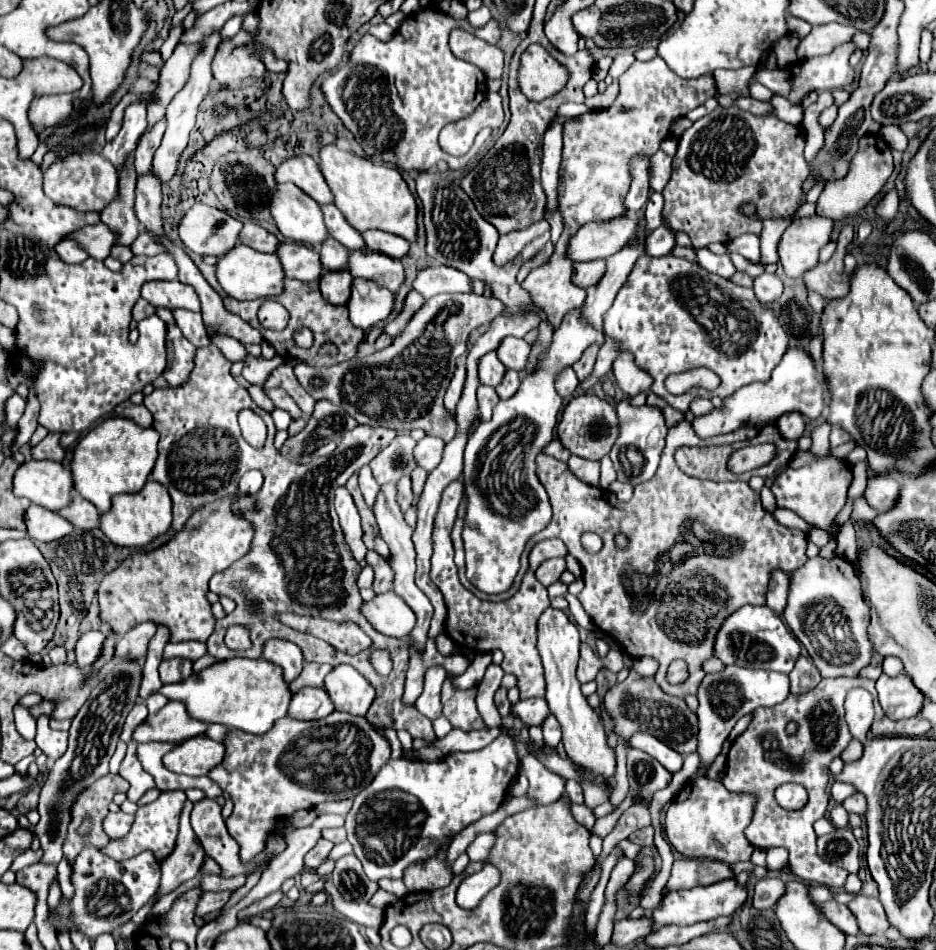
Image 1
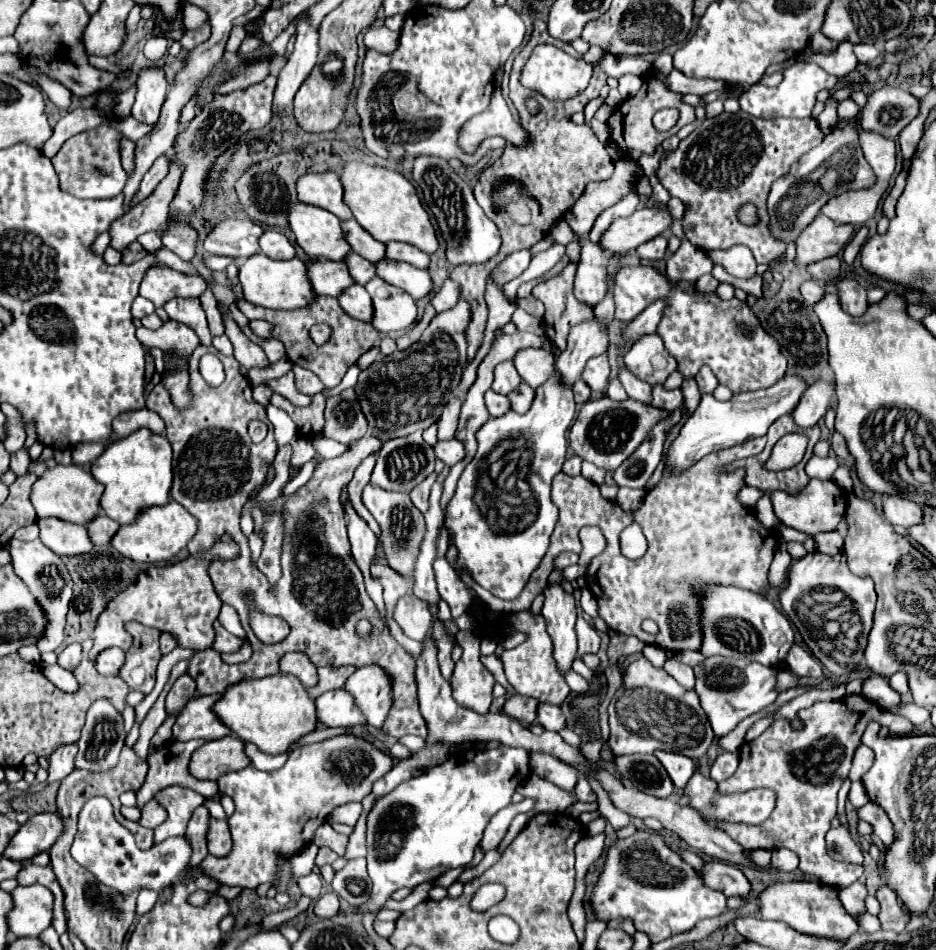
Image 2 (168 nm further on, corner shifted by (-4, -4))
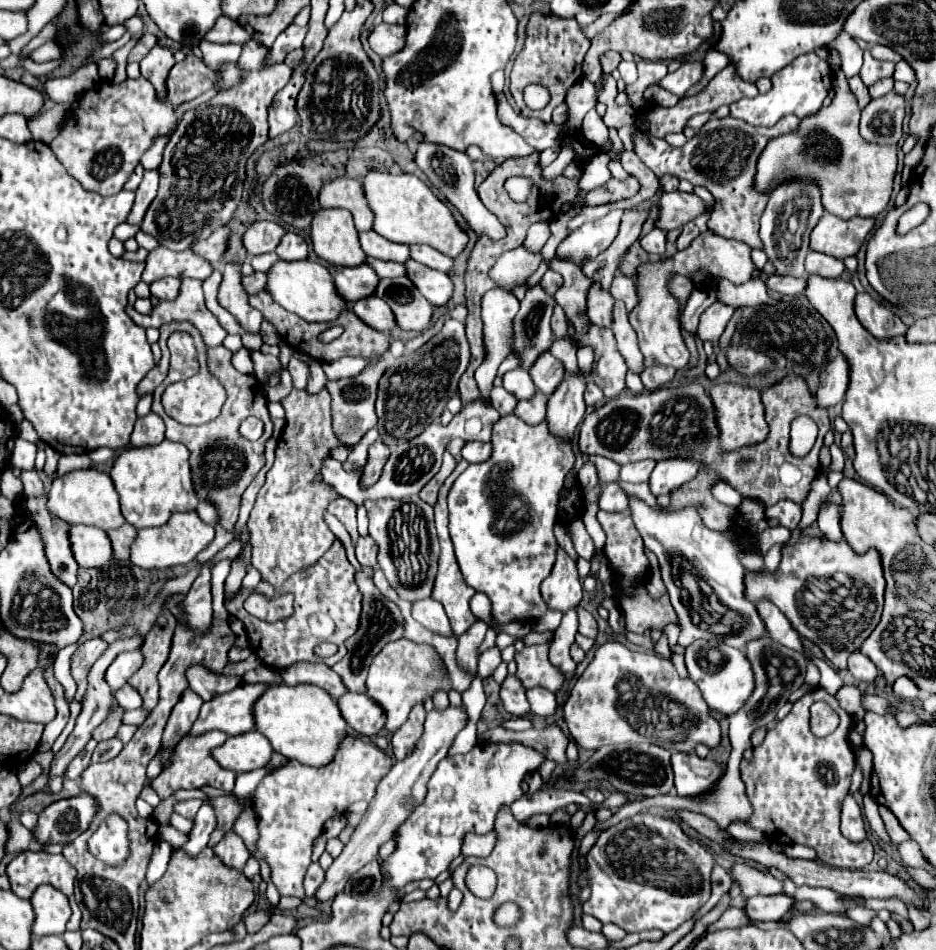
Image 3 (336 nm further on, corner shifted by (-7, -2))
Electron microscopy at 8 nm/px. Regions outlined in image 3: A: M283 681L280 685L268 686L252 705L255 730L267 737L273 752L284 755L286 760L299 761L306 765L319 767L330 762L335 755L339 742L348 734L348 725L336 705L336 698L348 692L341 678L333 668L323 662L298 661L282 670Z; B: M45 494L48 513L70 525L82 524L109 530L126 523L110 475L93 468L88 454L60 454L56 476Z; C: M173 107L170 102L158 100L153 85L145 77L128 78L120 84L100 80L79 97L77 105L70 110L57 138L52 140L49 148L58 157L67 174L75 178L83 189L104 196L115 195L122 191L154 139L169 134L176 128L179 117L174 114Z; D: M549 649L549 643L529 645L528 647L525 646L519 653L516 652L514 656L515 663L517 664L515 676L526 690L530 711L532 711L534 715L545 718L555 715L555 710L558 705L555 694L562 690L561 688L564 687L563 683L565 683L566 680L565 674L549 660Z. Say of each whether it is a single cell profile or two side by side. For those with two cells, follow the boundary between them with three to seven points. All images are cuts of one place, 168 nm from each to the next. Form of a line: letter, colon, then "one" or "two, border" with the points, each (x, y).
A: two, border (284, 681), (286, 684), (295, 684), (297, 682), (316, 684), (335, 700)
B: two, border (91, 466), (73, 469), (61, 475), (56, 475)
C: one
D: two, border (526, 690), (533, 687), (541, 687), (554, 694)

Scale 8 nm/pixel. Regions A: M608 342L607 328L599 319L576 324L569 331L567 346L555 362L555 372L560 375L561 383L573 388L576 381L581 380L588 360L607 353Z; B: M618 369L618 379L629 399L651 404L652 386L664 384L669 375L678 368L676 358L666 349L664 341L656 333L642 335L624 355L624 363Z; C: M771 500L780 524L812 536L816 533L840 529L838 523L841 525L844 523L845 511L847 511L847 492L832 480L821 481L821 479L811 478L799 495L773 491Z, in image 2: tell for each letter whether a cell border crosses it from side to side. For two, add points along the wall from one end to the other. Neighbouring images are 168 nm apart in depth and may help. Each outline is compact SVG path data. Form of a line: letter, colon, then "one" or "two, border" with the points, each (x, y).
A: one
B: two, border (624, 361), (625, 365), (634, 374), (651, 386)
C: one

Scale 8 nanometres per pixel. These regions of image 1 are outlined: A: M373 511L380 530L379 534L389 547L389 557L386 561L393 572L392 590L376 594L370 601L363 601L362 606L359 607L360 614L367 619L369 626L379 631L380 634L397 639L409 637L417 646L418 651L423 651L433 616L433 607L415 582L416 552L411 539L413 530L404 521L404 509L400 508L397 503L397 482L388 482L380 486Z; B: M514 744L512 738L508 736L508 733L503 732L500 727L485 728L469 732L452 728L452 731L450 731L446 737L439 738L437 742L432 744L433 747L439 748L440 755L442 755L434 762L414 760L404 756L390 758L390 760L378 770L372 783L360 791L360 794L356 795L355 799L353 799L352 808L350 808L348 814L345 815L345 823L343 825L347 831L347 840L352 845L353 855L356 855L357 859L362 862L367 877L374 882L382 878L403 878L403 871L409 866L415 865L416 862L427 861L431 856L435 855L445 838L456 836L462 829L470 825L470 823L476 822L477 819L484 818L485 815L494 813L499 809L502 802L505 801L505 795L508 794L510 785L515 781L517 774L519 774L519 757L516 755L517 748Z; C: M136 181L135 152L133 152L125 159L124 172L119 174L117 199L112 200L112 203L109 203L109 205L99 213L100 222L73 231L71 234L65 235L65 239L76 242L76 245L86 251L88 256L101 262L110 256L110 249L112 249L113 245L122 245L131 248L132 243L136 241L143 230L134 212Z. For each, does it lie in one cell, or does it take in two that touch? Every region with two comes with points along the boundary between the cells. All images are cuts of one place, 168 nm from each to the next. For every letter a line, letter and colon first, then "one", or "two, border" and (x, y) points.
A: two, border (392, 589), (414, 613), (415, 622), (408, 636)
B: two, border (502, 732), (487, 745), (479, 749), (469, 751), (456, 750), (442, 756)
C: two, border (100, 222), (103, 222), (114, 234), (114, 244)

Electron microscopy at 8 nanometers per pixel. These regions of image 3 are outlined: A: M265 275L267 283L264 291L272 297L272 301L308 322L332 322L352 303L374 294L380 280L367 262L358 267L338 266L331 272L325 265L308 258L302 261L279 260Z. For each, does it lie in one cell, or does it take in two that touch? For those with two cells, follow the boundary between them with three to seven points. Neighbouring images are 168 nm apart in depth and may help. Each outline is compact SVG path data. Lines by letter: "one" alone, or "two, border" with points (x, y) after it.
A: two, border (333, 272), (331, 276), (335, 291), (349, 306)

